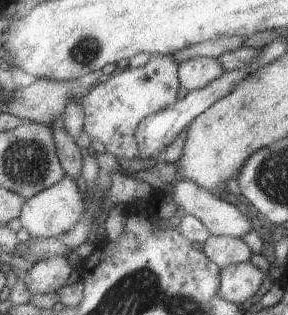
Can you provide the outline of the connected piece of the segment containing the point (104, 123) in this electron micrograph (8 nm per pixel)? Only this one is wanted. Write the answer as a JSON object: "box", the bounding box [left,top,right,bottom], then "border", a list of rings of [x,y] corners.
{"box":[81,55,180,159],"border":[[[150,55],[148,61],[139,67],[126,67],[119,74],[102,78],[101,82],[90,87],[88,92],[81,97],[83,112],[83,130],[90,139],[100,141],[105,151],[120,158],[138,159],[140,154],[134,140],[134,128],[145,116],[164,110],[172,106],[178,100],[178,88],[180,88],[177,65],[172,60],[172,55]]]}

